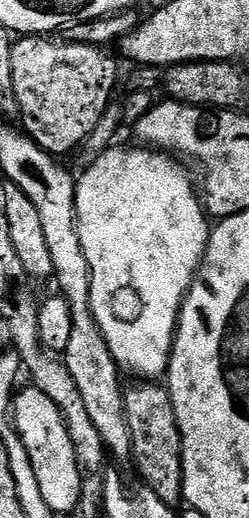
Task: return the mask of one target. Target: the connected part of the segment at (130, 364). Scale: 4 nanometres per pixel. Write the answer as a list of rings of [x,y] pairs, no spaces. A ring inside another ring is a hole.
[[[147,146],[116,147],[108,147],[106,151],[91,161],[92,165],[84,173],[79,173],[76,182],[76,229],[82,242],[82,250],[86,254],[86,262],[90,262],[94,281],[94,311],[98,326],[106,338],[106,346],[110,346],[110,354],[114,354],[116,365],[120,368],[121,373],[128,375],[129,372],[130,375],[136,376],[132,378],[143,378],[145,381],[152,382],[167,373],[168,360],[172,356],[172,342],[176,339],[176,325],[180,319],[180,306],[183,304],[185,296],[188,295],[188,287],[192,285],[192,280],[196,277],[196,270],[208,248],[210,220],[206,215],[206,209],[198,195],[197,185],[194,183],[189,169],[179,159]]]

